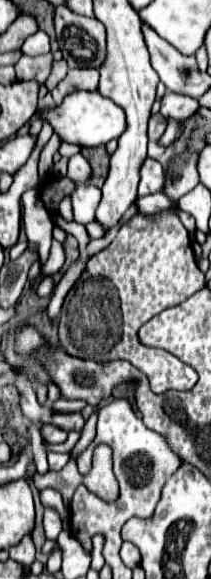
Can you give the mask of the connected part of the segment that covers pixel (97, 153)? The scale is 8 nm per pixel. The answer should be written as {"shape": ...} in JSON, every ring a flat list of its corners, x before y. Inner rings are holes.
{"shape":[[84,147,82,155,90,159,92,163,92,179,90,183,96,187,102,187,102,183,106,181,108,175,108,165,110,165,110,153,106,151,106,147]]}

